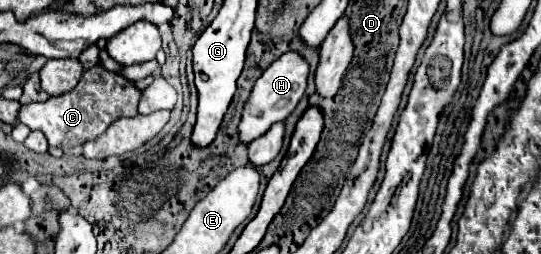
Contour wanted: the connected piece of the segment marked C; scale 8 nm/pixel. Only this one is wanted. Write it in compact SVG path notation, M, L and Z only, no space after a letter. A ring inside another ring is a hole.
M101 64L83 72L79 84L61 96L53 96L47 102L33 102L19 108L19 122L31 130L39 130L49 140L49 146L81 146L83 142L97 138L103 130L121 116L135 116L139 92L133 82L123 76L105 70Z

